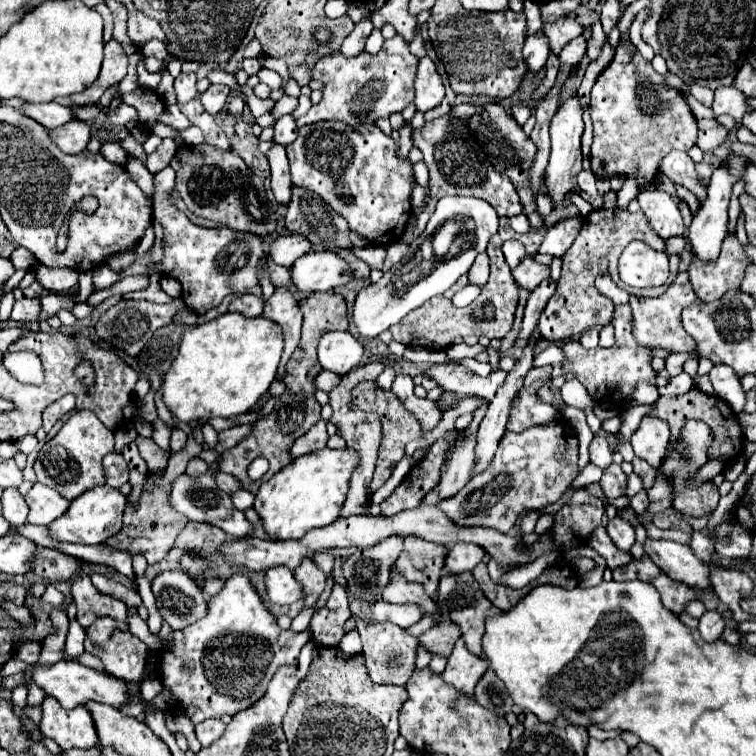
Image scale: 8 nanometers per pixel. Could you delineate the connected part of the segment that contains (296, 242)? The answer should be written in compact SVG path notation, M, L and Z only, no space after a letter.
M279 235L269 243L269 257L273 263L291 267L295 259L305 255L311 249L311 243L299 235Z

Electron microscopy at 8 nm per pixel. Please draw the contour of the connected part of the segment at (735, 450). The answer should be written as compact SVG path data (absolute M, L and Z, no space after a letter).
M693 387L691 391L683 393L683 395L675 395L675 397L659 397L657 401L657 407L655 411L651 413L655 417L663 417L665 421L669 421L671 425L671 437L677 437L679 435L679 429L681 425L687 421L687 419L699 419L699 421L705 421L711 429L713 429L713 443L709 447L709 459L713 457L723 457L723 461L731 461L735 459L739 453L741 453L741 447L743 447L743 437L739 433L739 425L737 425L737 417L733 413L733 409L723 403L717 395L707 395L703 393L701 389Z

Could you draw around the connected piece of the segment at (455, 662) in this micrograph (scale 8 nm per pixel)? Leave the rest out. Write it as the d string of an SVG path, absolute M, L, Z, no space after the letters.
M459 639L453 647L451 657L447 659L447 667L441 673L441 677L445 683L459 689L459 693L473 695L473 689L485 671L487 671L487 659L473 655Z

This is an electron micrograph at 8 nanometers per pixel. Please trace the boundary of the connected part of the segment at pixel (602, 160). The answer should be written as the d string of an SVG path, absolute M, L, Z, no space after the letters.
M623 39L615 49L613 61L603 69L591 89L589 105L593 121L591 171L595 177L631 177L639 189L655 185L659 177L659 163L675 149L689 151L697 137L697 119L691 113L685 97L677 89L663 85L651 61L641 57L637 49L627 51Z

